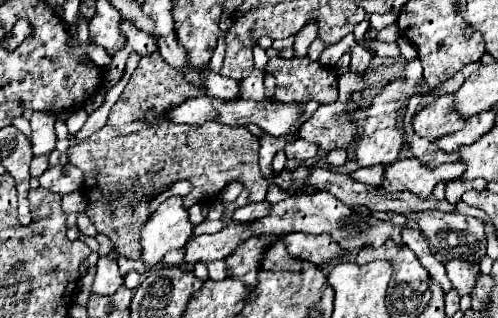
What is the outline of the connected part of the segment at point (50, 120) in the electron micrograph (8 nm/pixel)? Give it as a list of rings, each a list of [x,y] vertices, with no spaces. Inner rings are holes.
[[[33,112],[31,116],[31,144],[33,144],[33,154],[35,156],[47,156],[53,152],[57,136],[55,136],[55,114],[49,112]]]

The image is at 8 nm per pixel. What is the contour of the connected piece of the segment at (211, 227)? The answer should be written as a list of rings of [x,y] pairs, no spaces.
[[[205,220],[205,222],[201,222],[199,226],[195,226],[195,234],[215,234],[215,232],[219,232],[223,228],[223,222],[221,220],[215,220],[215,222],[211,222],[211,220]]]

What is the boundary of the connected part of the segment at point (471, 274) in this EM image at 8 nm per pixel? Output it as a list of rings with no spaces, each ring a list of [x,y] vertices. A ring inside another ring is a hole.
[[[455,258],[455,260],[449,260],[445,264],[445,270],[447,270],[447,276],[449,276],[453,288],[463,296],[463,294],[471,292],[475,278],[479,274],[479,264]]]

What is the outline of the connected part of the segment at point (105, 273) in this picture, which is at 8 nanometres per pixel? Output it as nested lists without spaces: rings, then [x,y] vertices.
[[[107,256],[99,258],[97,270],[95,270],[95,282],[93,282],[91,292],[107,296],[107,294],[115,294],[121,286],[123,286],[123,276],[119,272],[117,262],[109,260]]]

